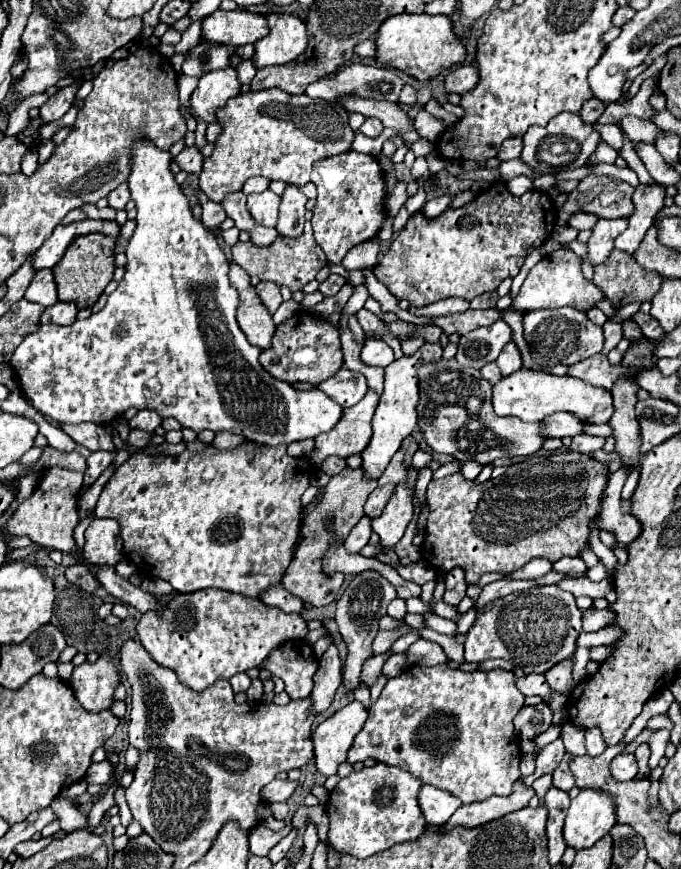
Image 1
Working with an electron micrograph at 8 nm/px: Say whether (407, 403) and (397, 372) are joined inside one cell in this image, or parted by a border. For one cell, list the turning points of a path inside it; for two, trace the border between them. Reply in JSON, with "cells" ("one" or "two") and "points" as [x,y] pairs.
{"cells":"one","points":[[400,388]]}

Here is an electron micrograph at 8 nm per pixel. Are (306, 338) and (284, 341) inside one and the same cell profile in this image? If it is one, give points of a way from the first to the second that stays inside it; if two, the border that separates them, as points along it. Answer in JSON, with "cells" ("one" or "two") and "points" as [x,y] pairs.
{"cells":"one","points":[[294,337]]}

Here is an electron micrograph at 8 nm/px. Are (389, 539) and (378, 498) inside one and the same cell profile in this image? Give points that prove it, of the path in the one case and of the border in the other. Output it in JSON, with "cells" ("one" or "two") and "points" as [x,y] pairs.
{"cells":"two","points":[[372,519],[377,519],[383,513],[383,510],[385,509],[387,502],[390,500],[390,497],[394,492],[395,485]]}

